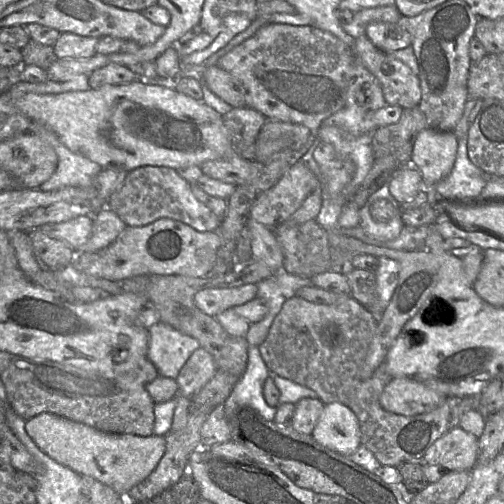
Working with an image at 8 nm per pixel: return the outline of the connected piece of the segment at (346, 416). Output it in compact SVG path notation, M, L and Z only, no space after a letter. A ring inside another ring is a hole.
M338 402L324 404L311 436L320 445L348 457L361 445L357 416Z

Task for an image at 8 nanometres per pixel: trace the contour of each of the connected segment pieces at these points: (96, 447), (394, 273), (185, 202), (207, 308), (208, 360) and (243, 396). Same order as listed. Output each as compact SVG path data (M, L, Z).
M48 412L40 413L33 418L27 419L25 429L38 447L51 458L82 476L92 477L110 486L124 497L132 487L142 482L153 472L166 449L166 441L163 436L152 434L151 436L143 437L134 434L107 433Z
M381 256L378 258L376 274L376 288L379 296L379 305L376 309L371 309L371 313L376 319L376 324L382 311L389 303L394 289L397 285L400 264L393 259Z
M142 166L129 172L121 187L109 198L107 208L114 211L127 226L143 226L163 217L183 222L199 232L218 231L221 224L221 220L193 194L190 181L176 169L162 166Z
M256 284L232 288L208 288L195 294L194 303L203 313L215 317L224 310L251 301L256 295Z
M199 347L182 367L176 382L178 394L192 398L216 373L217 367L210 353Z
M249 346L246 369L224 403L227 420L237 408L242 406L251 407L268 421L274 420L276 407L269 406L263 396L263 385L269 377L269 371L259 348Z

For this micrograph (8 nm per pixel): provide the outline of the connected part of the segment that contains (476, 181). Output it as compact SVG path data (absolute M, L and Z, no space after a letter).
M469 98L466 101L463 116L453 131L458 140L457 156L451 173L434 187L438 196L477 196L488 182L489 175L473 164L468 156L468 131L471 125L468 116L476 100Z

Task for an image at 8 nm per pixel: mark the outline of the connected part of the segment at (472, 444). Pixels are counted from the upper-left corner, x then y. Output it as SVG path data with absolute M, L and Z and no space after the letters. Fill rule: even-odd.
M460 427L452 428L430 446L421 465L440 465L450 472L472 470L479 463L478 440Z

